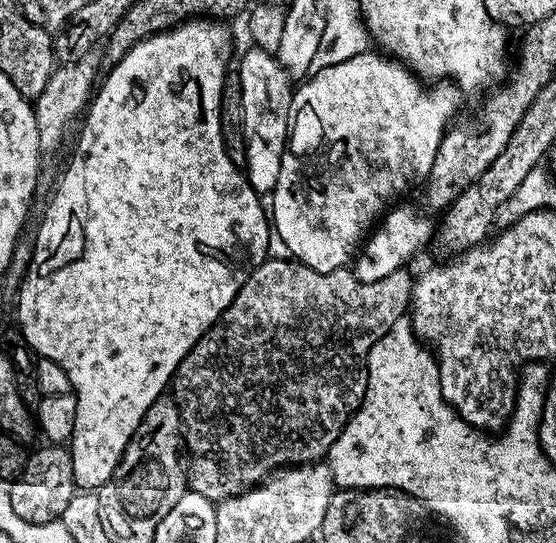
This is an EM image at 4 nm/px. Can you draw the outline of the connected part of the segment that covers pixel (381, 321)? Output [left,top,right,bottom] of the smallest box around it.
[170,258,413,502]

